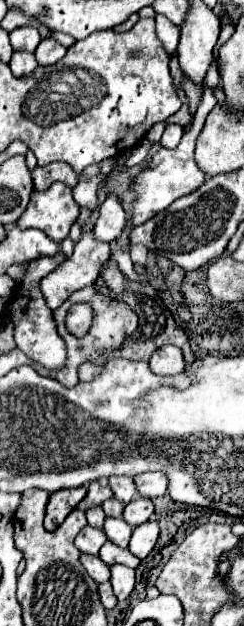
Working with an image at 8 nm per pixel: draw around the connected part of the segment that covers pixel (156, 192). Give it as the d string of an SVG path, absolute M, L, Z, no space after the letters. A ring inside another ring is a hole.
M214 65L210 67L208 75L206 75L206 83L204 83L204 97L202 97L202 103L198 107L198 111L194 113L194 121L192 121L192 127L184 133L182 141L178 143L176 149L160 149L152 161L150 161L150 167L146 171L142 171L136 181L132 183L132 191L134 195L130 199L122 197L122 207L126 209L126 213L132 217L132 225L142 225L144 221L152 219L156 213L168 209L176 199L184 197L184 195L190 195L194 193L204 181L206 181L206 173L196 165L194 161L194 143L196 143L196 137L198 133L202 131L202 125L204 125L204 119L206 115L210 113L210 109L218 103L216 97L214 97L214 87L218 87L218 71L214 69Z

